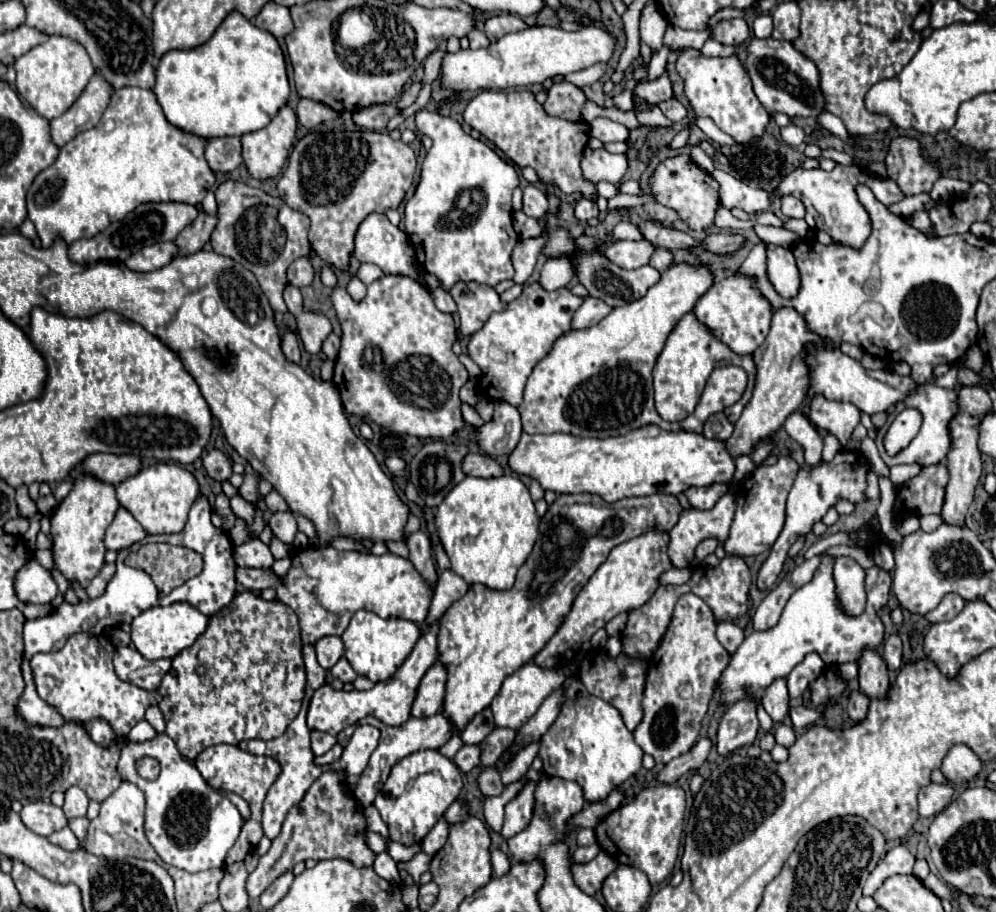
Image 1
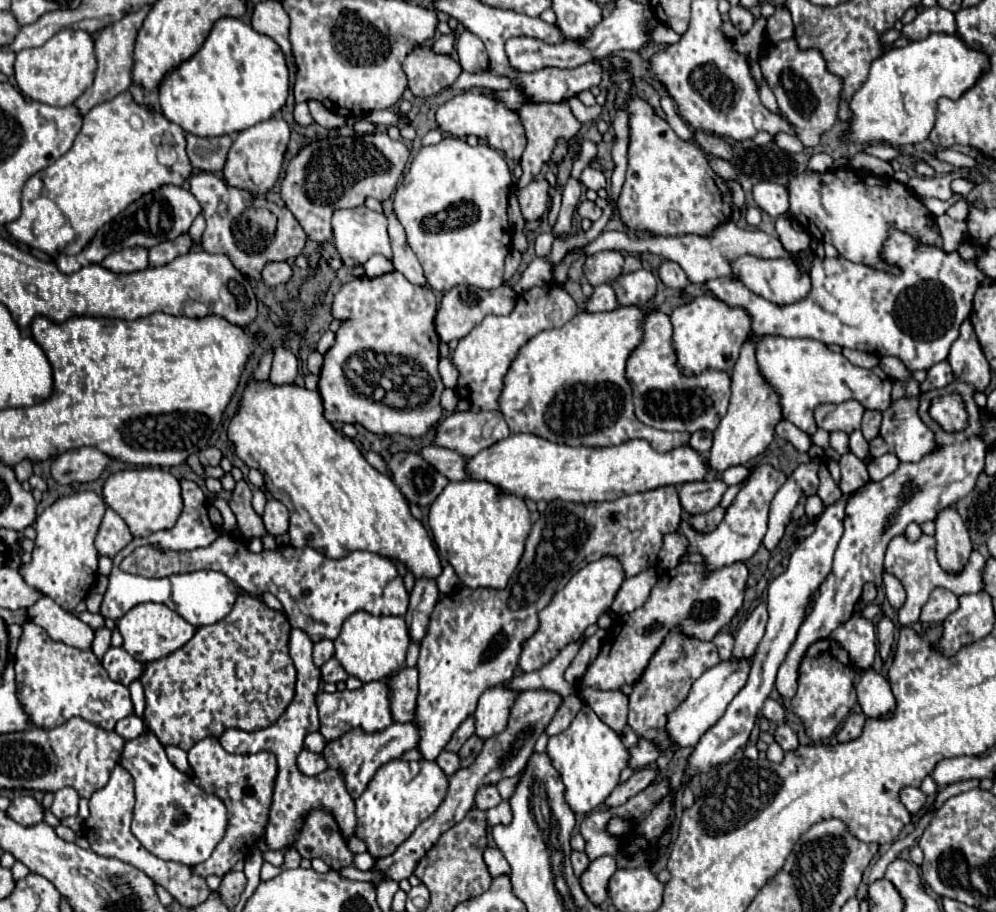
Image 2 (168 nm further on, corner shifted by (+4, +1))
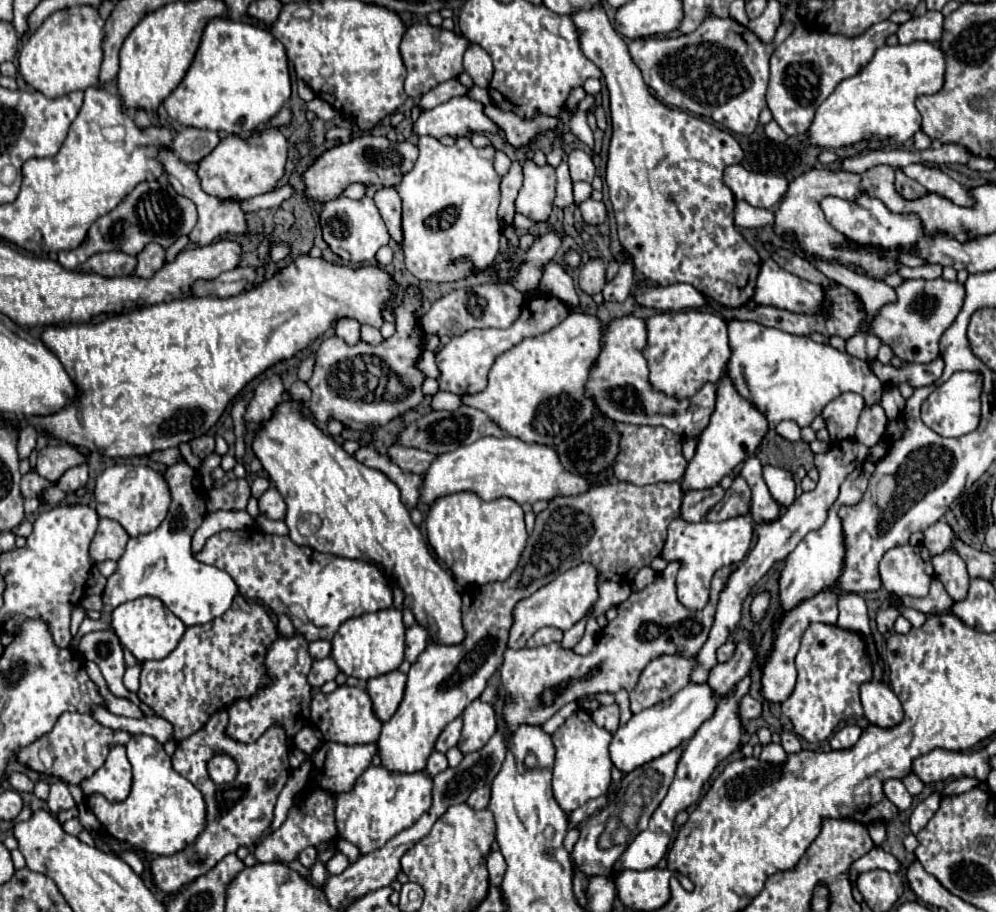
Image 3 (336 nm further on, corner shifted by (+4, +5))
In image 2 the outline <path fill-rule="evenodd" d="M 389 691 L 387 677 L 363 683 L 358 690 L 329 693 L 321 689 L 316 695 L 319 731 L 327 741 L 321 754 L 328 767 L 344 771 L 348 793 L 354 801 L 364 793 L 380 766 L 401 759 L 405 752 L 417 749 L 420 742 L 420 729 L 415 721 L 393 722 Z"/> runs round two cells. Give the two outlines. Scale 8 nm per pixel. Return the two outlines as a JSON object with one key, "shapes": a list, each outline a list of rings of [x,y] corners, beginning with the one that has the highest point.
{"shapes":[[[[389,677],[363,683],[358,690],[345,689],[333,693],[322,689],[317,693],[315,704],[319,715],[319,731],[327,742],[336,740],[351,728],[361,727],[365,732],[379,732],[393,723],[389,700]]],[[[415,721],[393,722],[379,732],[365,732],[361,727],[351,728],[336,740],[327,742],[321,753],[328,762],[328,767],[344,771],[348,793],[354,801],[360,798],[378,768],[394,759],[401,759],[402,754],[417,749],[420,742],[420,729]]]]}

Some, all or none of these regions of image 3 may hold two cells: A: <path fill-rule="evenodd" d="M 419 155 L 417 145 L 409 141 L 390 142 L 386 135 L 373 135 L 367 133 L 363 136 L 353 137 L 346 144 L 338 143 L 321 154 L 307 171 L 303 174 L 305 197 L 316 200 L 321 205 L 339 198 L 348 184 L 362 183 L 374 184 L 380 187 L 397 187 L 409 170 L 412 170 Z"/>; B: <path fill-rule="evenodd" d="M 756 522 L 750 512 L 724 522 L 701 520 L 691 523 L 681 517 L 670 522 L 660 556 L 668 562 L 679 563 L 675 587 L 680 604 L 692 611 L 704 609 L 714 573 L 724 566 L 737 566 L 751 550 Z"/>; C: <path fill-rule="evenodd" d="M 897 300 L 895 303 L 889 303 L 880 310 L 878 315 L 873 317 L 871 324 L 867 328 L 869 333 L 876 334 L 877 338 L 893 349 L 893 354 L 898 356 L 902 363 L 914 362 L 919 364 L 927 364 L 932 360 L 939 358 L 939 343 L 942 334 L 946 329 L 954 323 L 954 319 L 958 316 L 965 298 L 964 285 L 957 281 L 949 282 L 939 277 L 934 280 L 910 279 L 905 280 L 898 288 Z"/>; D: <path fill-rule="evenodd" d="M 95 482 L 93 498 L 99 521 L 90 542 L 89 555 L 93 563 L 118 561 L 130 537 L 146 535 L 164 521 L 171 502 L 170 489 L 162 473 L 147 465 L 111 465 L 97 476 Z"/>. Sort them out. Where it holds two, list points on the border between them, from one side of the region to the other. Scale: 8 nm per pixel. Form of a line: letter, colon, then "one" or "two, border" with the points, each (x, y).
A: one
B: one
C: one
D: two, border (99, 519), (101, 517), (113, 519), (130, 536)

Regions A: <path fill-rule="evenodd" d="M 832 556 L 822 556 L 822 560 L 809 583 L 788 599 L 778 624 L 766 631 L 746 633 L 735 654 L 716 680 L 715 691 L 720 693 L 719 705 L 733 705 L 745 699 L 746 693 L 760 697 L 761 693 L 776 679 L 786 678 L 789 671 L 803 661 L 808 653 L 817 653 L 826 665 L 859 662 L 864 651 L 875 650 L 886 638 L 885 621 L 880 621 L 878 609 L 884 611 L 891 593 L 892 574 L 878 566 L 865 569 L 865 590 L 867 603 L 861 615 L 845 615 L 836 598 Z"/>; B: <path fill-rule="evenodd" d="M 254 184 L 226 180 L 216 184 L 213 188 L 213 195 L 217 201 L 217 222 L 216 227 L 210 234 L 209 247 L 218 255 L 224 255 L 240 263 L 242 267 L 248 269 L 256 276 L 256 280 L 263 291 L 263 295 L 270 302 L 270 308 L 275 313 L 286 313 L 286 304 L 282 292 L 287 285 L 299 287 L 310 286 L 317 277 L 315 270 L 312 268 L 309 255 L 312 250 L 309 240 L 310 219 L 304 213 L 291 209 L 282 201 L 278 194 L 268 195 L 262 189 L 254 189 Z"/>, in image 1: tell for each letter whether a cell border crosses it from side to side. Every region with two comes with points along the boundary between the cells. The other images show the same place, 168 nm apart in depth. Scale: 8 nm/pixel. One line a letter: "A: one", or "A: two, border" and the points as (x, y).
A: one
B: two, border (308, 257), (297, 258), (287, 268), (285, 277), (289, 283)

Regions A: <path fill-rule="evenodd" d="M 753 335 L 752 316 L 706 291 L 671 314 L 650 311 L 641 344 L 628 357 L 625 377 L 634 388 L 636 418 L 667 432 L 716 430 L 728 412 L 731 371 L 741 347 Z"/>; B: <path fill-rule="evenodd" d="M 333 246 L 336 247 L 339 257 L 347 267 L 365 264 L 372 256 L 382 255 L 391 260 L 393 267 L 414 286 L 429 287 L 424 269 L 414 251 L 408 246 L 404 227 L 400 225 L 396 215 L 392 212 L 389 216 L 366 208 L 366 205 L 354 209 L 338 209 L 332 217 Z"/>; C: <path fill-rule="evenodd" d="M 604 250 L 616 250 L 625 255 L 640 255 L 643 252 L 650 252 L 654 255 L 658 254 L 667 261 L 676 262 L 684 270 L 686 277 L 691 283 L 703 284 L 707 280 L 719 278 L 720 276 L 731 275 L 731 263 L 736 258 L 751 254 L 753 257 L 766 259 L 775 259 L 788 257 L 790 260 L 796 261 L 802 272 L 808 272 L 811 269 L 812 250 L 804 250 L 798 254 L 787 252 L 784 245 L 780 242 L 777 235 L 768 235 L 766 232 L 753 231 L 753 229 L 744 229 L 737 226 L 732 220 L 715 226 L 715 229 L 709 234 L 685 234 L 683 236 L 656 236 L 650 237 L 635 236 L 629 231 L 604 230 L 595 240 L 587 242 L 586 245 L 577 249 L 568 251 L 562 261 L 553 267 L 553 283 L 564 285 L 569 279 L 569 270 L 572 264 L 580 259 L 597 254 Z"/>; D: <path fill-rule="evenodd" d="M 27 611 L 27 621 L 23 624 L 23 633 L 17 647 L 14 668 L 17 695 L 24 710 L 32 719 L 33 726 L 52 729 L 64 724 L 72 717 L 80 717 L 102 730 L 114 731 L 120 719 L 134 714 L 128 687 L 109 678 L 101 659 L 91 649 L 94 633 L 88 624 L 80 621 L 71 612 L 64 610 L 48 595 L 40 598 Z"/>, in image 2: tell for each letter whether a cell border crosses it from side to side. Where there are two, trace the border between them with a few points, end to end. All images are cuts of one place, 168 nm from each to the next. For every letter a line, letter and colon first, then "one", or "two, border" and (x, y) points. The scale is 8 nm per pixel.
A: two, border (669, 314), (677, 365), (685, 373), (697, 373), (706, 368), (722, 369), (730, 373)
B: two, border (387, 216), (387, 234), (390, 239), (392, 252), (391, 260)
C: one
D: two, border (27, 619), (39, 625), (52, 639), (63, 641), (67, 645), (79, 649), (90, 647)

